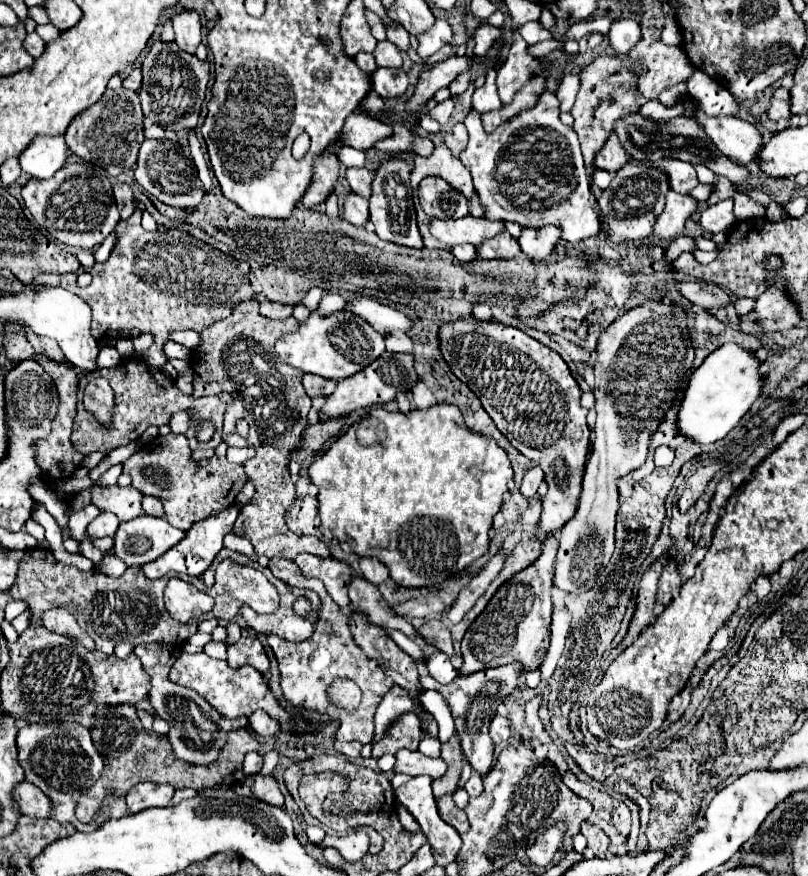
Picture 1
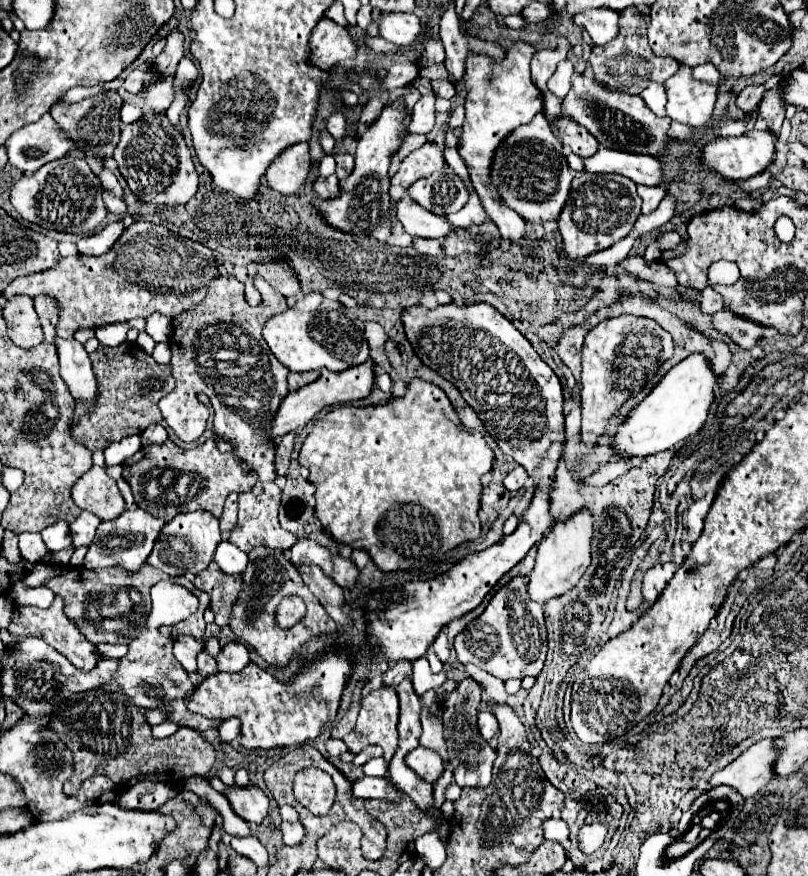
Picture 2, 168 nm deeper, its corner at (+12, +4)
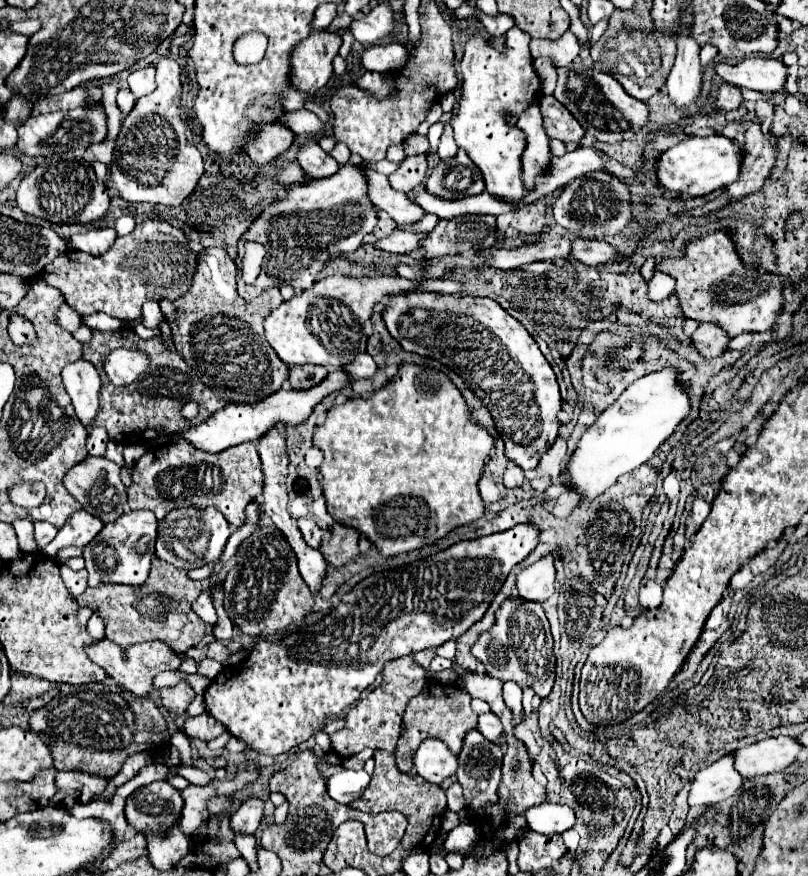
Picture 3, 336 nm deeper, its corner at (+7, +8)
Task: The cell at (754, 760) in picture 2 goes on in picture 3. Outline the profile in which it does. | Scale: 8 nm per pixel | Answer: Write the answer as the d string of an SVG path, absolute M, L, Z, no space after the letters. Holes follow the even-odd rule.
M726 755L720 761L696 773L688 803L690 807L706 807L712 803L720 803L724 799L734 797L742 789L744 781L746 779L740 773L736 773L734 757Z

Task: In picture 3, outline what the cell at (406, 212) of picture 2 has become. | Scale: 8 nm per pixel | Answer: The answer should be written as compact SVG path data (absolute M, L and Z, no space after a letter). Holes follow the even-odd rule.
M368 169L368 195L378 209L384 209L398 225L414 225L424 217L424 209L416 205L408 193L392 189L386 175Z

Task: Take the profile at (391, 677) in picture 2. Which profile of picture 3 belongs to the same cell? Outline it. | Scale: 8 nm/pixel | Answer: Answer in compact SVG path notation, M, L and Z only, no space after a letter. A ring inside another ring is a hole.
M428 649L428 651L418 651L418 653L414 653L412 659L414 659L416 665L428 669L428 665L430 665L430 661L432 661L434 655L436 655L436 649Z

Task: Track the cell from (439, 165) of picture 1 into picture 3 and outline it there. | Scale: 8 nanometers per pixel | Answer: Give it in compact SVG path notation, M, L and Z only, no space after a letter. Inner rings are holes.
M420 153L420 155L412 155L406 157L402 161L402 165L398 167L396 173L392 173L388 179L392 183L392 187L396 191L412 191L414 187L422 185L426 179L426 171L428 171L428 155Z

